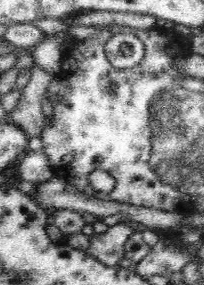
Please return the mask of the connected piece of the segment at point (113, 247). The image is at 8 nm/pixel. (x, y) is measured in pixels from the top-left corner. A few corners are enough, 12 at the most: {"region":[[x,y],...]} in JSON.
{"region":[[117,222],[90,235],[86,253],[108,267],[120,267],[124,245],[142,228]]}

